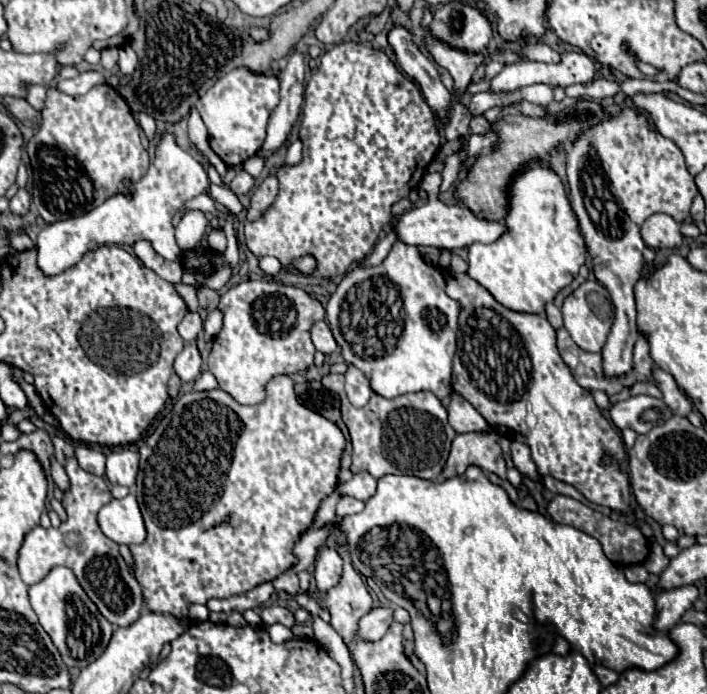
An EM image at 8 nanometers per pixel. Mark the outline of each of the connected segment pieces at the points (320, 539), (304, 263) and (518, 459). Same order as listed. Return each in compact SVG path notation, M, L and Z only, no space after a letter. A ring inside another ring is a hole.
M323 525L323 527L317 527L317 529L307 531L299 539L299 543L295 545L295 555L299 557L299 561L295 563L295 567L291 567L295 573L299 573L303 569L309 569L315 563L317 551L325 545L329 533L331 533L331 525Z
M297 257L297 261L293 261L293 269L301 275L311 275L317 269L317 261L313 261L313 257Z
M511 441L511 455L513 455L513 463L515 467L525 475L529 477L531 481L541 481L543 477L537 473L537 465L535 461L531 459L531 451L525 443L521 441Z

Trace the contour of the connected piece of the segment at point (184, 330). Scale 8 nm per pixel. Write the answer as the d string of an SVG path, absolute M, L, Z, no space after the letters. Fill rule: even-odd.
M187 313L179 325L179 333L187 343L193 343L201 329L203 329L203 321L201 321L199 313Z

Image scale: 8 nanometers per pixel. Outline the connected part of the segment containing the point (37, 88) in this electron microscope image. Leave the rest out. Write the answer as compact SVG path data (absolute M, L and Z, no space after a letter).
M33 85L33 87L29 89L27 101L29 101L29 105L33 105L33 109L41 111L41 109L45 109L45 97L47 97L45 87L41 87L41 85Z

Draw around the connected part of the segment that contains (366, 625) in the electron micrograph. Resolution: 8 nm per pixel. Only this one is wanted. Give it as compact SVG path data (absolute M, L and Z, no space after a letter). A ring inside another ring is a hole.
M375 607L359 621L359 635L365 641L377 641L387 633L391 623L393 623L393 609Z

